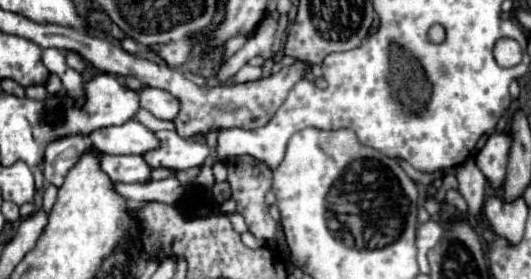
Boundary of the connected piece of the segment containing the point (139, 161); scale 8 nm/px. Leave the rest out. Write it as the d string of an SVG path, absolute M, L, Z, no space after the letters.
M101 154L101 166L113 182L131 182L143 184L151 180L151 168L143 156L111 156Z

